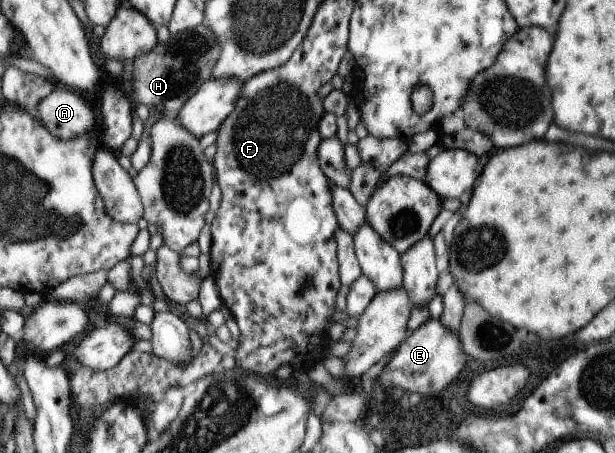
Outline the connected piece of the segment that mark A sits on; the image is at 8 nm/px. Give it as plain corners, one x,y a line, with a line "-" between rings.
57,85
37,104
34,120
63,141
87,135
96,127
94,109
80,93

